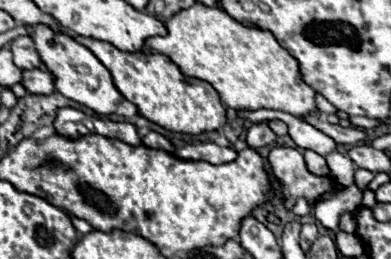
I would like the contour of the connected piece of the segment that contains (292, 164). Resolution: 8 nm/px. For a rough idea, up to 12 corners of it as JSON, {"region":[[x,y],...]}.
{"region":[[296,148],[268,152],[284,206],[318,202],[334,188],[330,176],[310,174]]}

